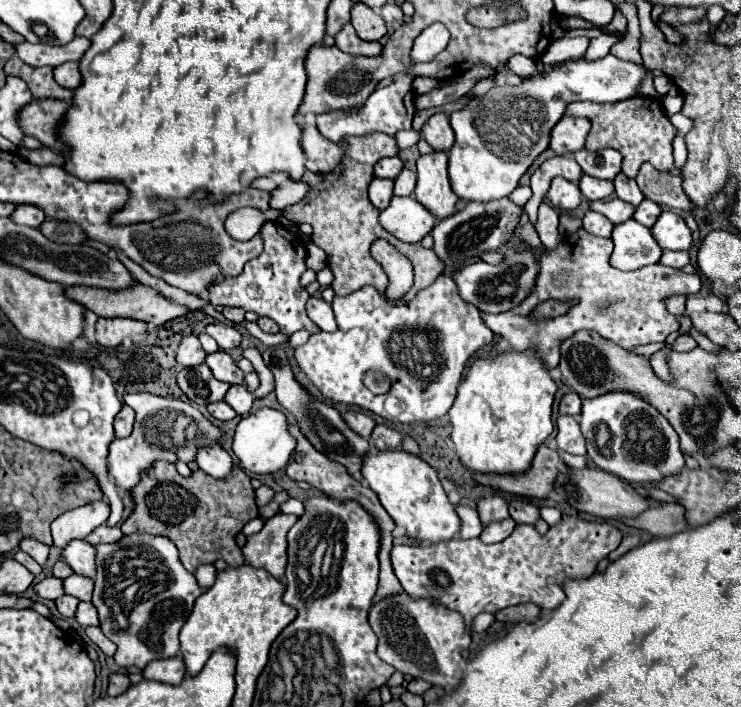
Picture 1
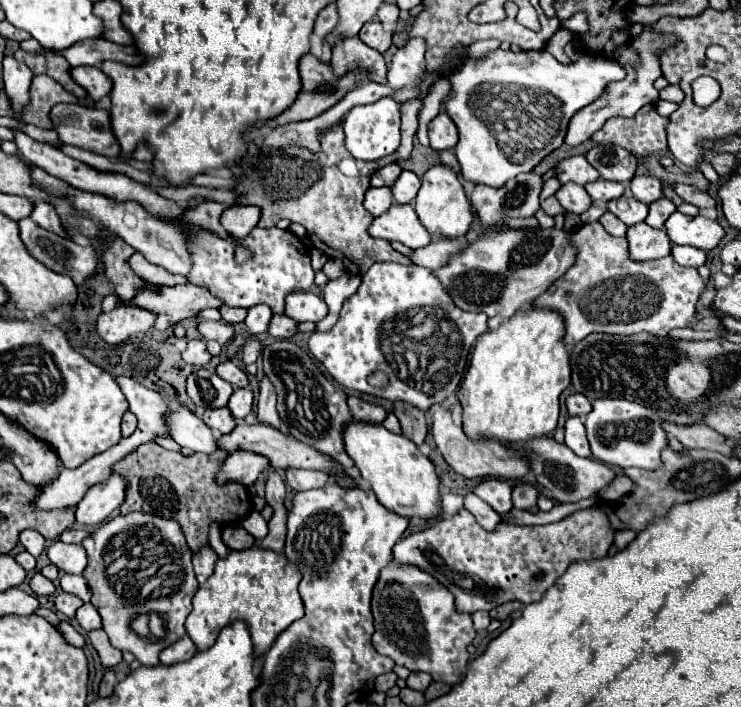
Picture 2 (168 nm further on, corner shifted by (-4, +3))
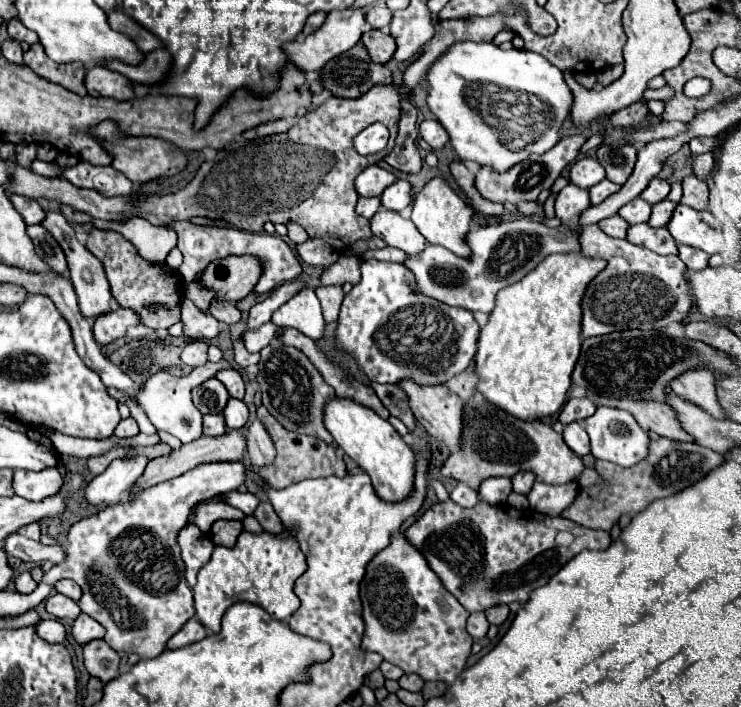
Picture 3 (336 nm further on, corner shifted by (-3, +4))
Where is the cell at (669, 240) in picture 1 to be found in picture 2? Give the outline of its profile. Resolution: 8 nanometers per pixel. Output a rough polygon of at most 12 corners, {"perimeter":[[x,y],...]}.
{"perimeter":[[675,211],[665,231],[675,245],[715,249],[725,235],[717,221]]}

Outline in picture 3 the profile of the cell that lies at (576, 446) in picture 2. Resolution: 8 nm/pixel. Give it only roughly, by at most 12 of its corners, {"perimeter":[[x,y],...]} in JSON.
{"perimeter":[[580,422],[564,426],[566,446],[578,456],[590,454],[590,438]]}

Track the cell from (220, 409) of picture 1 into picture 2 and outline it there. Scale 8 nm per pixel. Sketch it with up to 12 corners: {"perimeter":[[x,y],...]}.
{"perimeter":[[229,407],[207,409],[203,421],[217,433],[237,425]]}

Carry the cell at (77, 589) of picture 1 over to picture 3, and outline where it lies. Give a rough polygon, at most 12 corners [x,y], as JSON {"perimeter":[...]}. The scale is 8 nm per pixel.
{"perimeter":[[58,580],[54,584],[58,594],[80,600],[80,588],[72,580]]}

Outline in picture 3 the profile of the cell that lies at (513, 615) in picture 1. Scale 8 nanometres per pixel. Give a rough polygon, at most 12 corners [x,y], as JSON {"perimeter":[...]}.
{"perimeter":[[504,604],[488,608],[486,620],[500,626],[508,618]]}

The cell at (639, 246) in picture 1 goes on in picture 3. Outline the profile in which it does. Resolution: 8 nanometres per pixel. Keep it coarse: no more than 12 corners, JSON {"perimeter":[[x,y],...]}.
{"perimeter":[[667,227],[628,228],[628,240],[656,254],[678,254]]}

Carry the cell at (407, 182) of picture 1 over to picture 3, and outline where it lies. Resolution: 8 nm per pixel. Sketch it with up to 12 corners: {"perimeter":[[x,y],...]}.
{"perimeter":[[394,182],[380,196],[382,206],[392,212],[406,208],[410,200],[410,184]]}

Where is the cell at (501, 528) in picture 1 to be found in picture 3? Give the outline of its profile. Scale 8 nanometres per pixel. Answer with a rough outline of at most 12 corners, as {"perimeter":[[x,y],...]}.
{"perimeter":[[456,484],[450,500],[464,508],[478,502],[478,494],[466,484]]}

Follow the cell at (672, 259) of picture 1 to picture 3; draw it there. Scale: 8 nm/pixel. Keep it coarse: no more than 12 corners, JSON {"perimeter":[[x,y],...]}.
{"perimeter":[[678,244],[680,260],[690,270],[708,266],[704,250]]}

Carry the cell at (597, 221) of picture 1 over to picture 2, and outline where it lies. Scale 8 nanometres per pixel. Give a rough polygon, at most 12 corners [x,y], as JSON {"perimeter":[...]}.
{"perimeter":[[609,211],[599,217],[605,231],[623,237],[627,225]]}

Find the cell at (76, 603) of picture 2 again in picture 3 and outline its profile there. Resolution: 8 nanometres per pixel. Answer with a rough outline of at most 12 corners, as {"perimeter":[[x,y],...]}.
{"perimeter":[[60,594],[46,598],[46,612],[56,620],[74,620],[80,608]]}

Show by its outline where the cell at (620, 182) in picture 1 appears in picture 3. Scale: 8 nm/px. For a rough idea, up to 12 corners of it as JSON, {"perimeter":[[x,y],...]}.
{"perimeter":[[654,178],[640,194],[648,204],[666,200],[670,184]]}

